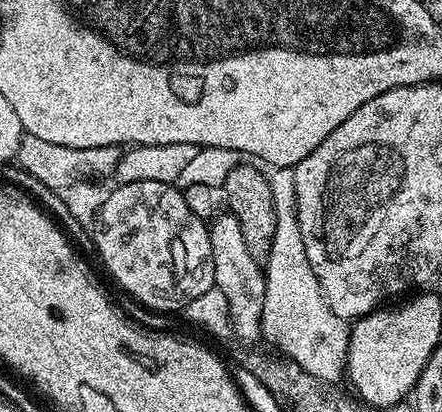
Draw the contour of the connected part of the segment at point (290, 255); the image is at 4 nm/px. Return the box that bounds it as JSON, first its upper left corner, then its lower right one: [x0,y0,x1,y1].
[260,168,350,383]

